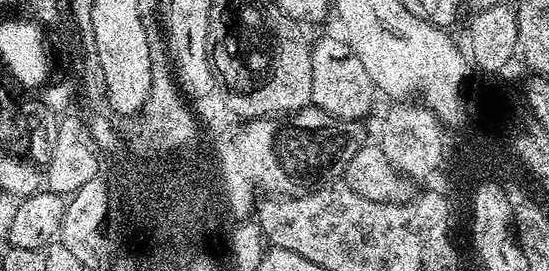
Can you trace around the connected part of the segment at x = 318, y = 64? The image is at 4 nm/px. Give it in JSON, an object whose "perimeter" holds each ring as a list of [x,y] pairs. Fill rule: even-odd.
{"perimeter":[[[342,37],[323,38],[311,46],[312,96],[311,101],[325,112],[347,124],[354,118],[363,118],[371,110],[371,101],[377,97],[374,84],[365,72],[365,64],[351,51],[351,45]]]}

